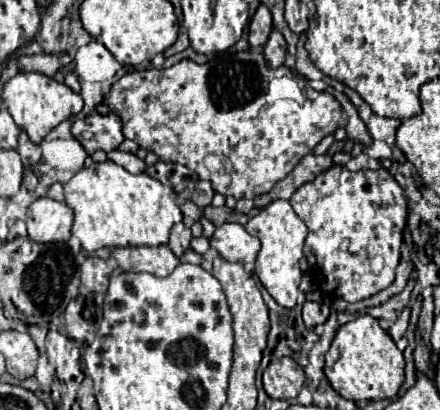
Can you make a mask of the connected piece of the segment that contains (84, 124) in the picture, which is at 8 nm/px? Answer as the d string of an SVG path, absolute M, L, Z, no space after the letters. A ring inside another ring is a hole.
M115 113L87 115L83 121L77 121L71 131L87 149L87 153L95 153L97 149L103 149L105 153L109 153L117 149L125 139L121 133L121 121L119 117L115 117ZM87 133L91 135L91 139L87 139Z

